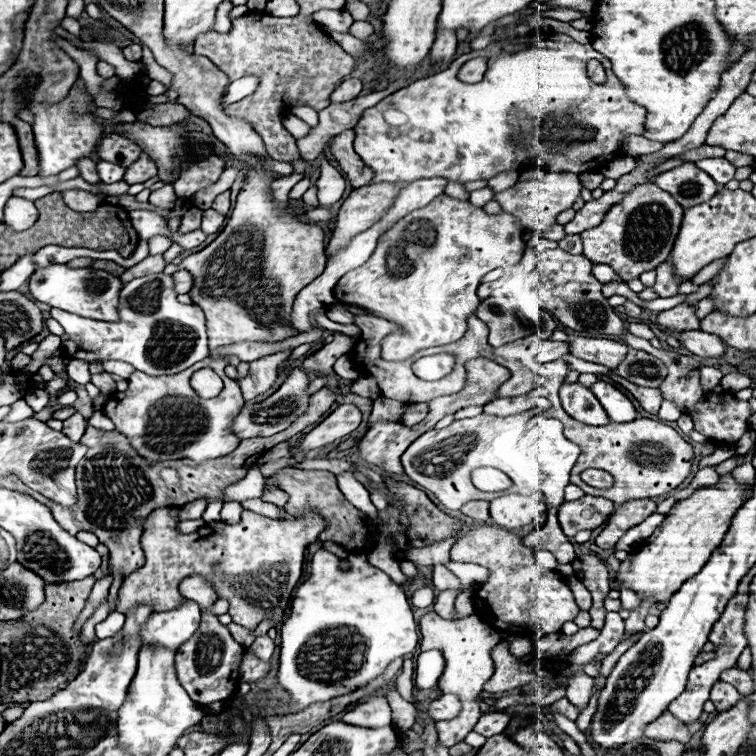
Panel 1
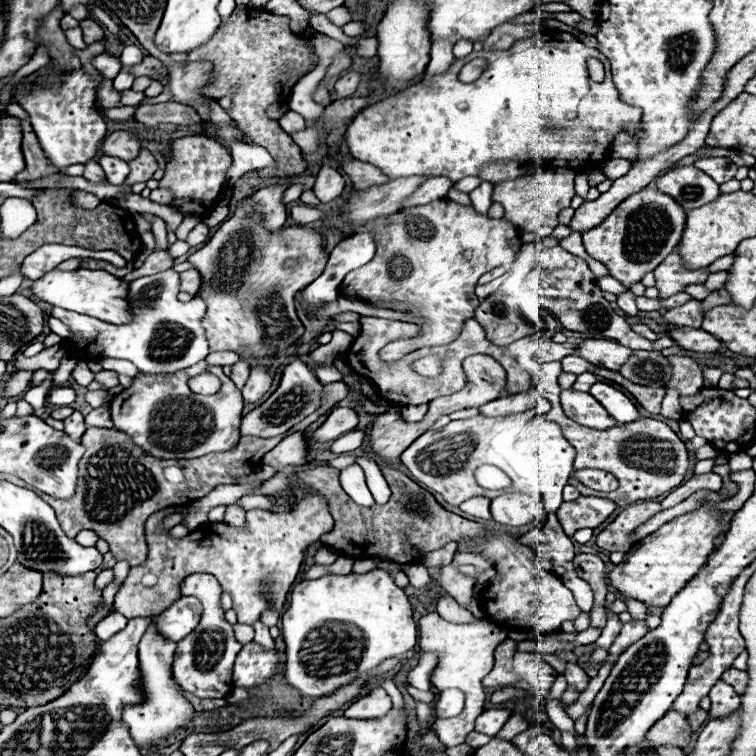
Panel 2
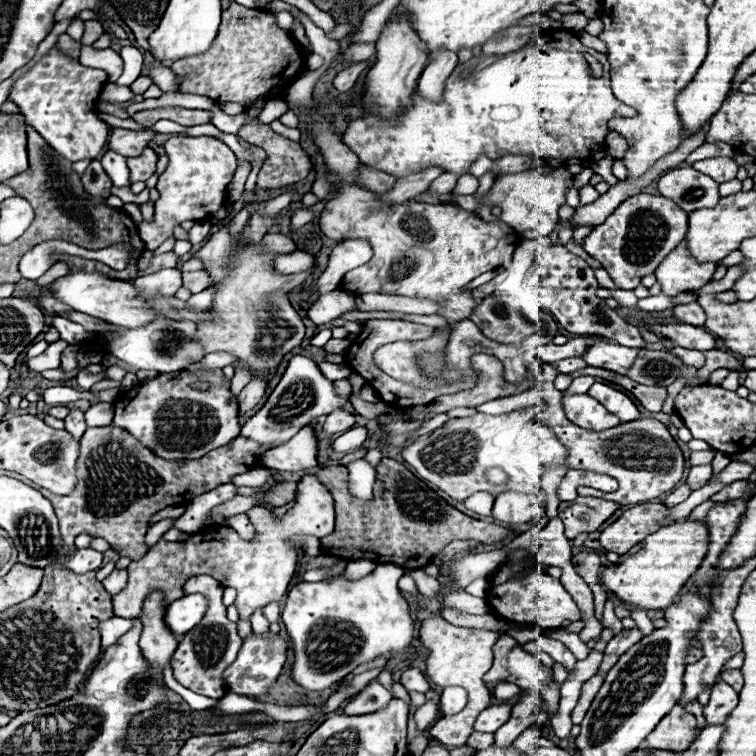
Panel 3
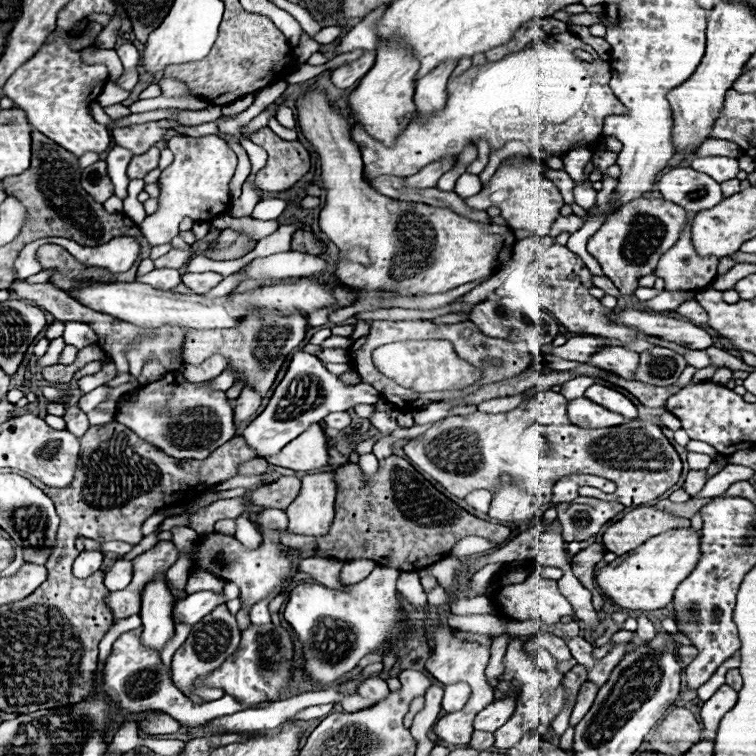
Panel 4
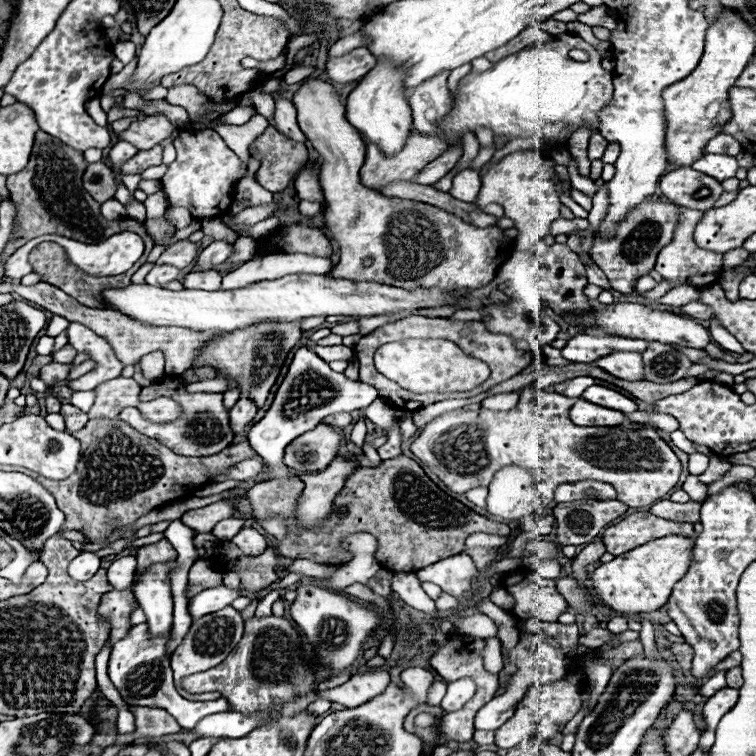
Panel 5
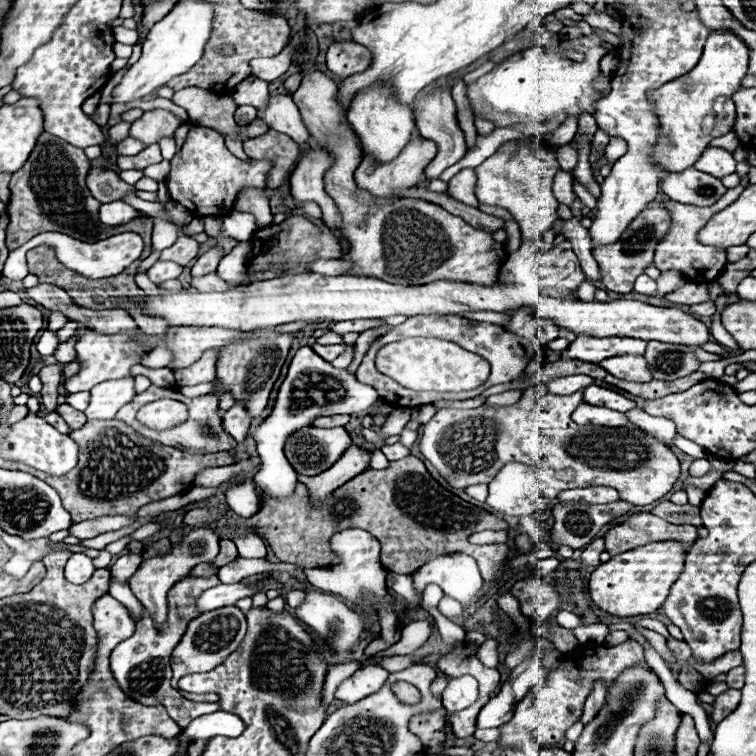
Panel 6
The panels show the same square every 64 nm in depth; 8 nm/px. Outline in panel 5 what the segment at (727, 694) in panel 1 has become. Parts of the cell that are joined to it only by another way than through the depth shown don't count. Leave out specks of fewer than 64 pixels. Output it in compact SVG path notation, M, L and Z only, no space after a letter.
M722 688L712 698L706 700L704 710L702 710L702 718L704 718L704 724L706 724L706 730L702 732L702 738L700 738L702 748L710 748L714 744L716 726L718 726L720 718L728 710L734 708L736 700L738 700L738 690L734 690L734 688Z

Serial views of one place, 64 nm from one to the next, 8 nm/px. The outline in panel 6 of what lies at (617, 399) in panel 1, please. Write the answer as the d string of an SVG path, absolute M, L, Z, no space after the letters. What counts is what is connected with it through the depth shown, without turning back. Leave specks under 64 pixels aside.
M592 384L584 390L584 402L596 404L596 406L606 406L606 408L612 408L618 412L628 412L628 410L636 408L634 400L628 400L618 392L612 392L608 388L600 388L596 384Z

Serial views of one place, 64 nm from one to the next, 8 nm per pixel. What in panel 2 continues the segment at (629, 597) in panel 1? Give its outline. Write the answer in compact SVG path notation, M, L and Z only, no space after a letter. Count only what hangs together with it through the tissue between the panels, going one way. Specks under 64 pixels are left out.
M624 598L624 600L626 600L626 604L628 604L628 612L630 612L634 618L646 620L646 604L644 604L644 602L630 600L630 598Z

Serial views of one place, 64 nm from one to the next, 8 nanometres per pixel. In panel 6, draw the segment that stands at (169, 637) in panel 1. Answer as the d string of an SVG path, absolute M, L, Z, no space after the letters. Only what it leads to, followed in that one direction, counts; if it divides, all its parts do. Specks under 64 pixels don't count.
M218 584L206 592L200 594L196 606L200 610L200 614L210 612L210 610L218 610L224 606L234 606L240 598L246 596L254 596L256 592L260 592L258 586L250 586L250 584Z

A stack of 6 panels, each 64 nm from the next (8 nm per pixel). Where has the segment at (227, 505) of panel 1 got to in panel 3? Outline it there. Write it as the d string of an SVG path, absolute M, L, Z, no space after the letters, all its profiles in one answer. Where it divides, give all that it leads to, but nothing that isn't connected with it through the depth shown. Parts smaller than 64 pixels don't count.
M246 514L230 516L230 518L226 518L226 522L228 522L230 528L234 528L236 532L240 532L240 536L244 536L244 538L252 538L254 536L254 528L252 528L252 524L250 524L250 520L248 520Z

